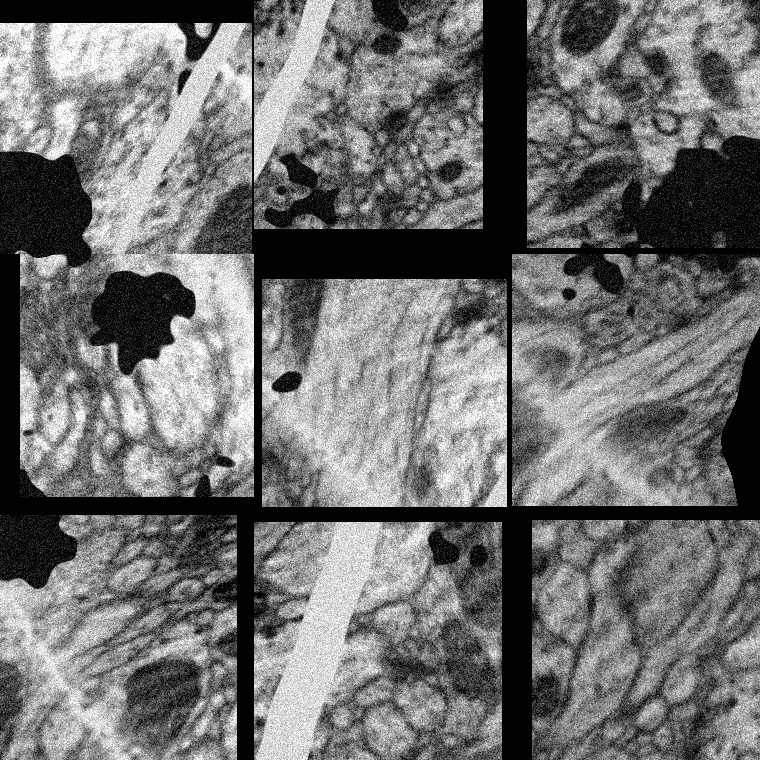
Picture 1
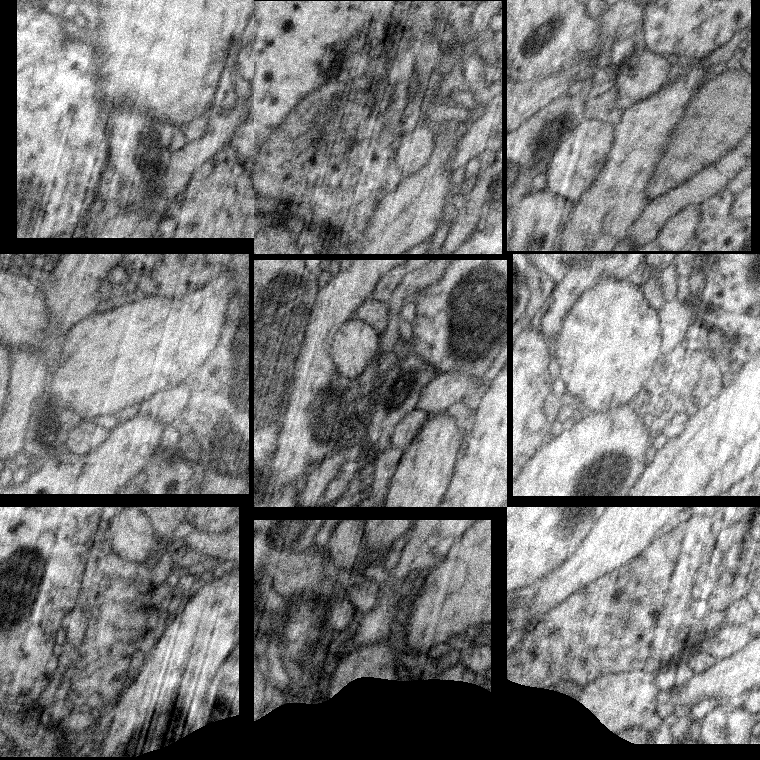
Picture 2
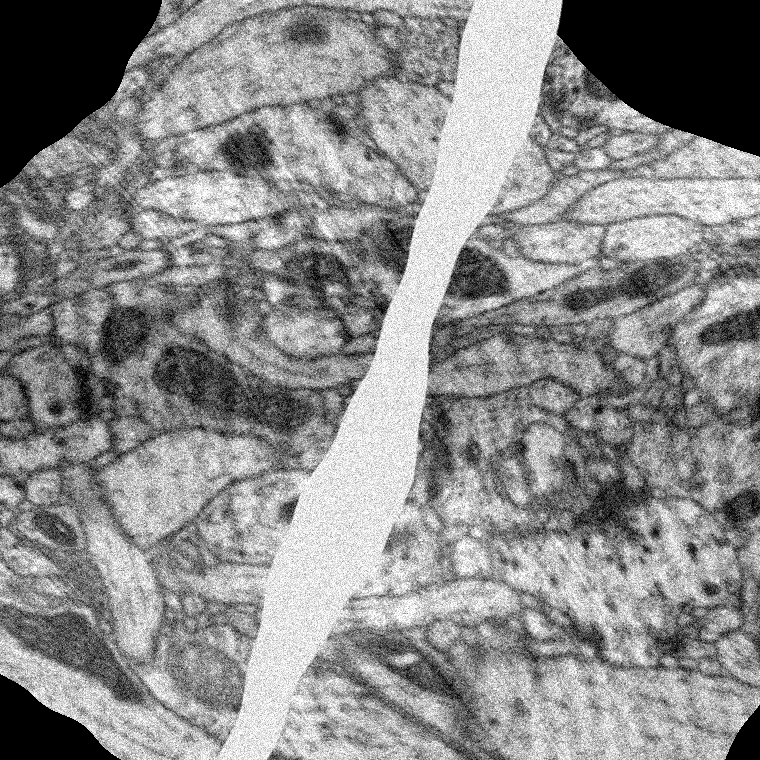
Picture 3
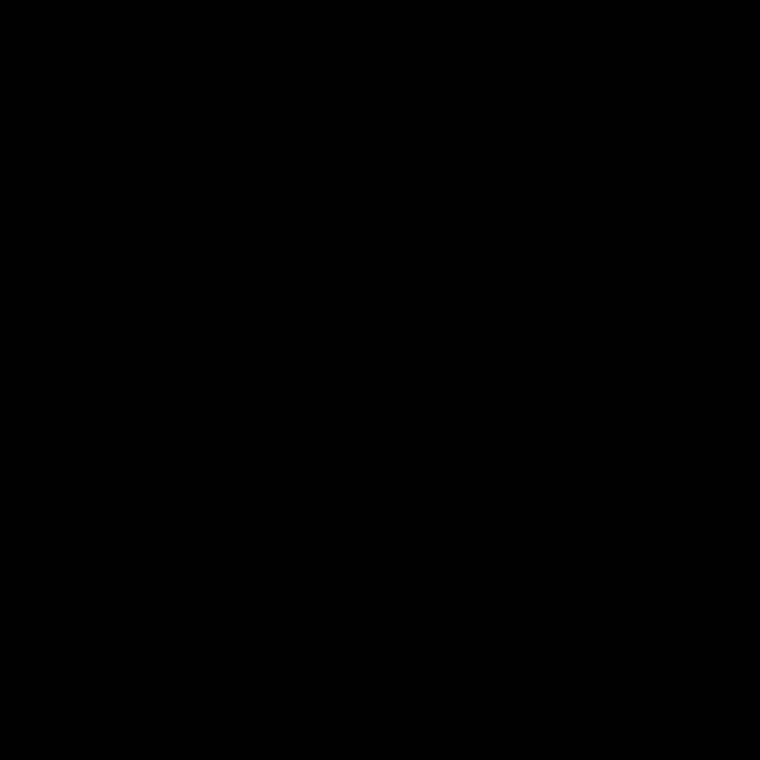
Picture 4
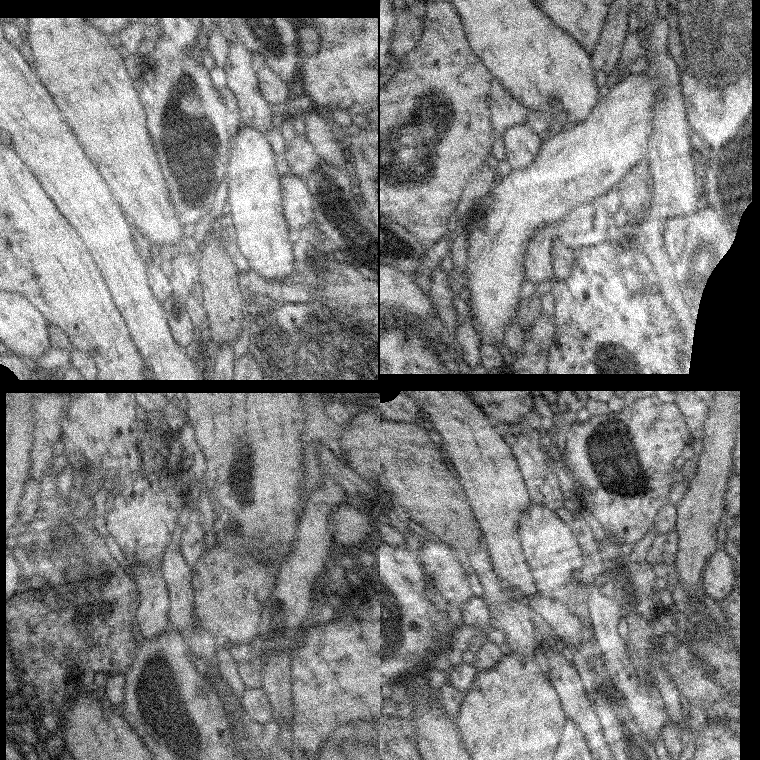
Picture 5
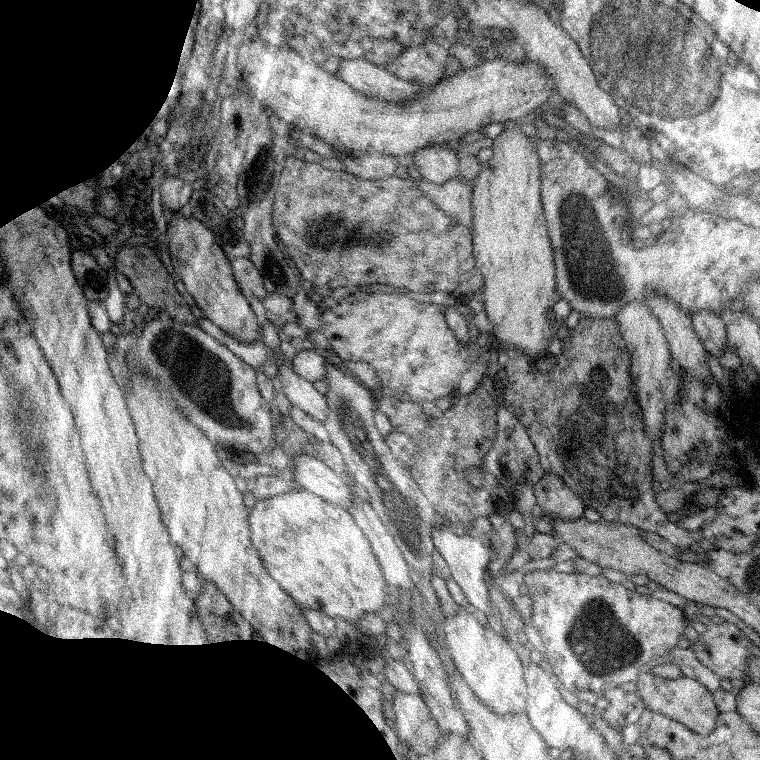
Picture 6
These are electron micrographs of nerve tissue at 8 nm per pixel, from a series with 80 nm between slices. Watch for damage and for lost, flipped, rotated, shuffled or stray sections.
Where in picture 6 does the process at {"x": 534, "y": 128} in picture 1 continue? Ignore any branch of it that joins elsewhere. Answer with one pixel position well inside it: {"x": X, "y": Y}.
{"x": 683, "y": 699}

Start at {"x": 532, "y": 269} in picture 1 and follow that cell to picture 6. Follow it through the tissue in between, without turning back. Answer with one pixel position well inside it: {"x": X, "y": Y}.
{"x": 314, "y": 550}

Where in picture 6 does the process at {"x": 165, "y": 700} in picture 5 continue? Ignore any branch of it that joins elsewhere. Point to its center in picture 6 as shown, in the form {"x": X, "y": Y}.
{"x": 701, "y": 258}

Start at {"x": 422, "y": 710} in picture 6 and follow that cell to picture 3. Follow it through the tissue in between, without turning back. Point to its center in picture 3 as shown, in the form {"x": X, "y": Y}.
{"x": 624, "y": 145}

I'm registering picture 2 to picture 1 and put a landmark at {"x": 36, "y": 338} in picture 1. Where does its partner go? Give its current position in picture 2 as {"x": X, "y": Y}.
{"x": 326, "y": 426}

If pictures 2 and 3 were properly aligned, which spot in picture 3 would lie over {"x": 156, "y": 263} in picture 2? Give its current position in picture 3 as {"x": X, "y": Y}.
{"x": 223, "y": 528}

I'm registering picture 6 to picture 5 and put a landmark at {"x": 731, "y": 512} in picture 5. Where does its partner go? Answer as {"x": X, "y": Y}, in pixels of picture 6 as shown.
{"x": 621, "y": 523}

